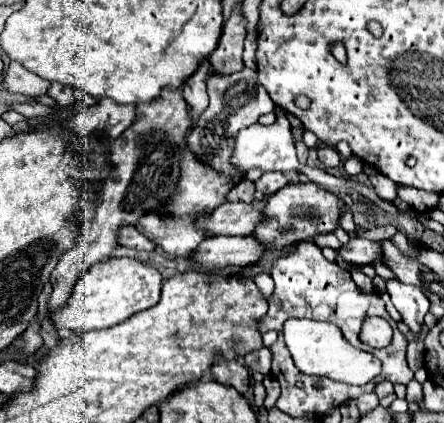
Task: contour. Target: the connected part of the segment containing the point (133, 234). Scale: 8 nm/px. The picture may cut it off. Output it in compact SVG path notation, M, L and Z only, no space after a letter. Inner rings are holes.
M123 226L119 230L119 244L135 250L145 250L145 252L155 250L155 244L149 244L149 240L145 240L145 236L137 232L133 226Z

